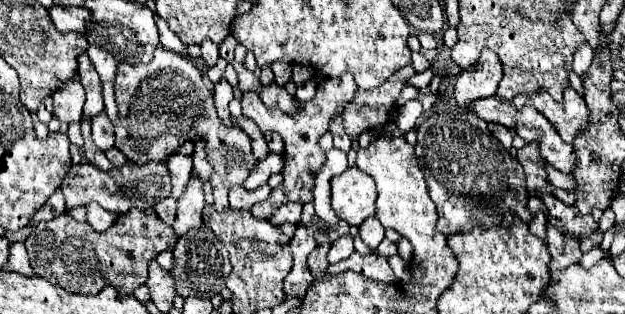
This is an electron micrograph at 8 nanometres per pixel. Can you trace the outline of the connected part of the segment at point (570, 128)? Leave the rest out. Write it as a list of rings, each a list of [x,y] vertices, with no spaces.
[[[572,87],[564,89],[562,101],[554,101],[550,93],[544,93],[544,89],[540,89],[540,93],[532,95],[516,95],[512,103],[516,109],[532,105],[554,125],[554,129],[566,143],[572,143],[584,129],[584,125],[588,125],[588,107]]]

